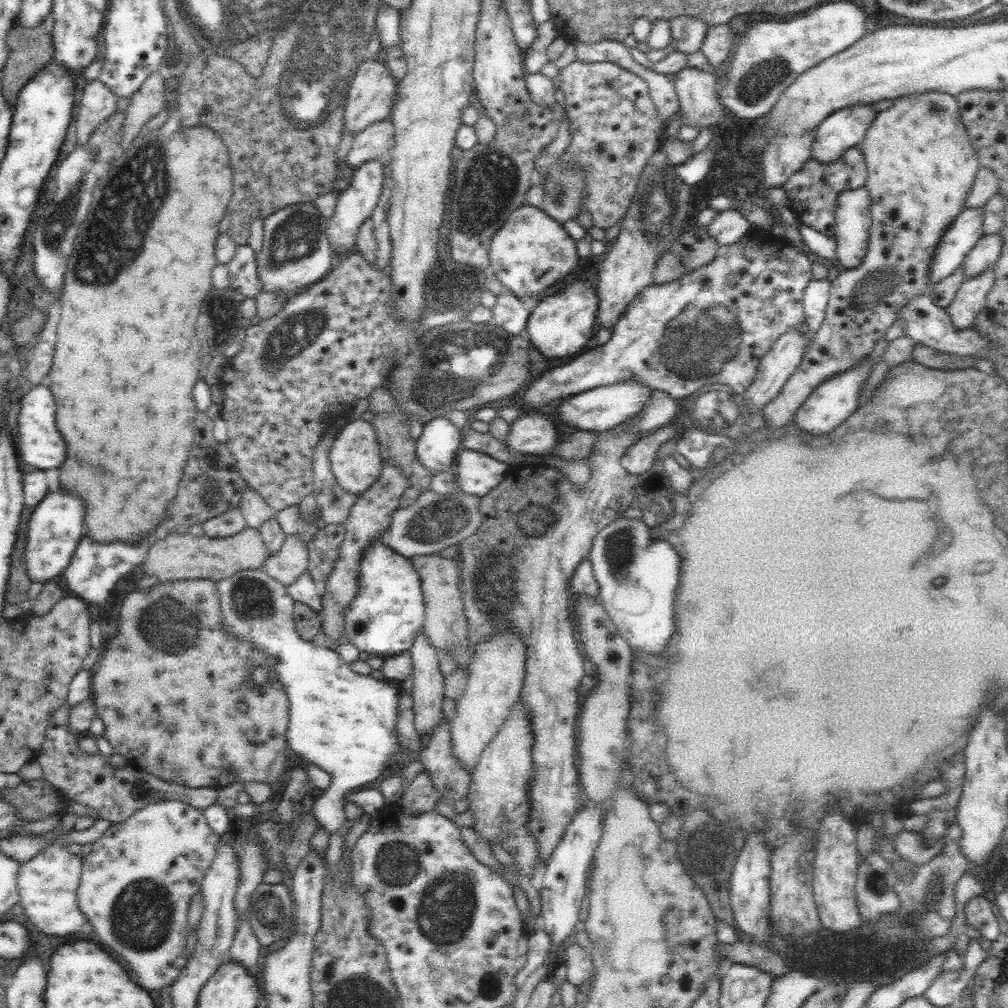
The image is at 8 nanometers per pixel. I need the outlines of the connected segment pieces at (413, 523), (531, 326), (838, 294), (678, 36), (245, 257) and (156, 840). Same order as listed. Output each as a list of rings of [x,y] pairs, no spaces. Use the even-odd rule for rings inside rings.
[[[460,485],[446,495],[440,495],[430,488],[420,493],[412,505],[393,512],[390,526],[382,532],[382,542],[408,558],[431,555],[448,546],[459,545],[482,524],[480,498],[480,495],[462,491]]]
[[[582,278],[566,284],[554,295],[544,296],[538,300],[527,321],[525,335],[531,344],[546,358],[564,358],[578,353],[586,347],[587,342],[596,334],[598,314],[598,291],[588,278]]]
[[[926,91],[922,94],[908,93],[898,97],[886,111],[878,112],[870,123],[864,139],[864,160],[867,166],[866,188],[870,192],[872,212],[868,250],[862,264],[856,268],[842,269],[831,282],[830,296],[824,321],[811,337],[810,351],[804,354],[798,368],[782,386],[778,395],[763,408],[767,427],[778,429],[787,425],[808,396],[818,389],[822,382],[834,378],[854,366],[860,359],[868,357],[874,345],[896,321],[898,309],[912,297],[927,294],[933,288],[930,284],[930,265],[934,251],[940,243],[944,230],[966,207],[966,197],[974,185],[980,168],[979,159],[970,142],[966,127],[961,119],[958,97],[940,91]]]
[[[688,15],[669,19],[672,40],[676,51],[692,54],[701,50],[709,25],[699,17]]]
[[[237,245],[234,258],[227,263],[230,284],[239,296],[244,298],[256,298],[259,291],[263,290],[262,282],[258,278],[256,268],[257,254],[246,245]]]
[[[174,799],[148,804],[142,810],[134,812],[125,822],[112,823],[108,830],[102,834],[102,837],[94,842],[92,852],[82,858],[83,868],[80,887],[78,887],[78,907],[86,915],[86,920],[90,922],[94,932],[100,936],[100,942],[104,946],[108,946],[112,952],[118,952],[128,964],[132,964],[130,970],[138,976],[136,983],[146,990],[157,992],[163,986],[172,985],[180,974],[181,968],[184,968],[187,962],[188,956],[185,954],[185,949],[187,937],[189,936],[188,932],[190,932],[188,924],[189,904],[193,900],[193,896],[200,891],[202,880],[210,869],[212,861],[216,858],[219,840],[220,836],[210,829],[202,811],[197,810],[194,806],[190,806],[190,804],[186,804],[186,802]]]

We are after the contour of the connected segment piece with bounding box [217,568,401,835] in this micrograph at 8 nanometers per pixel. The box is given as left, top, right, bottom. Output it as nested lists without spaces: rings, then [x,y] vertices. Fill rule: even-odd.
[[[266,569],[240,570],[219,580],[217,585],[220,615],[226,625],[226,631],[234,637],[250,641],[260,651],[264,651],[268,660],[276,662],[276,675],[284,683],[284,691],[288,695],[288,750],[318,765],[331,776],[331,784],[326,793],[312,802],[312,814],[319,827],[325,829],[329,835],[338,834],[347,821],[344,796],[349,794],[352,788],[374,782],[378,776],[382,776],[384,768],[392,769],[396,765],[395,755],[400,750],[397,724],[398,694],[401,690],[389,680],[378,680],[371,674],[356,673],[352,670],[351,663],[344,661],[335,650],[330,650],[320,640],[309,641],[302,638],[294,624],[293,607],[296,601],[290,596],[287,586],[274,580]]]

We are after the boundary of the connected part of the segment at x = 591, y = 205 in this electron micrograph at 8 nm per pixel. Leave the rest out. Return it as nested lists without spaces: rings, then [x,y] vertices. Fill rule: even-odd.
[[[576,59],[559,69],[559,77],[562,80],[560,88],[565,94],[565,114],[570,119],[572,130],[572,142],[559,158],[568,165],[576,161],[580,163],[580,167],[584,167],[584,189],[588,191],[588,196],[584,198],[584,206],[590,211],[593,225],[604,230],[618,227],[626,216],[648,160],[665,139],[663,121],[658,116],[658,108],[649,95],[647,82],[618,63],[585,63]]]

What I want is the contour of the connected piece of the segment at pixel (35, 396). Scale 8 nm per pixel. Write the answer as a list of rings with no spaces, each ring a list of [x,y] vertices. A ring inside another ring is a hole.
[[[42,383],[33,386],[28,394],[24,395],[21,400],[21,407],[18,411],[18,450],[17,456],[22,458],[22,463],[30,464],[39,470],[48,470],[48,468],[58,468],[64,462],[66,456],[66,444],[56,428],[54,422],[54,414],[56,414],[56,406],[54,406],[54,398],[48,386],[42,386]]]

